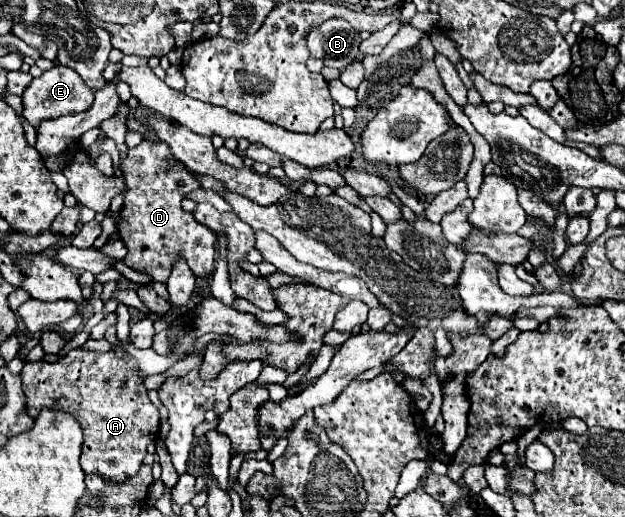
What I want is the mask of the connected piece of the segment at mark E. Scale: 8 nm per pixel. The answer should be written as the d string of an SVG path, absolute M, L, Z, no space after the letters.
M58 64L52 70L44 72L40 78L34 78L26 86L26 90L22 94L22 116L28 120L30 126L38 128L40 122L44 122L44 120L84 112L92 106L92 102L94 102L94 92L82 82L82 78L78 78L78 72Z

